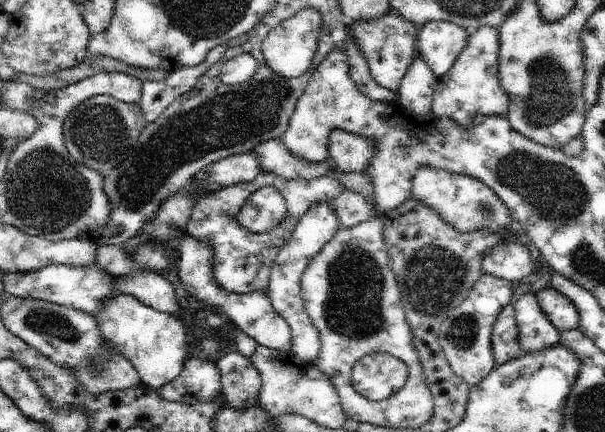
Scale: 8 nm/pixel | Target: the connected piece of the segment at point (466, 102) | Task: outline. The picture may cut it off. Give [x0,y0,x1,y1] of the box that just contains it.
[431,26,509,124]

